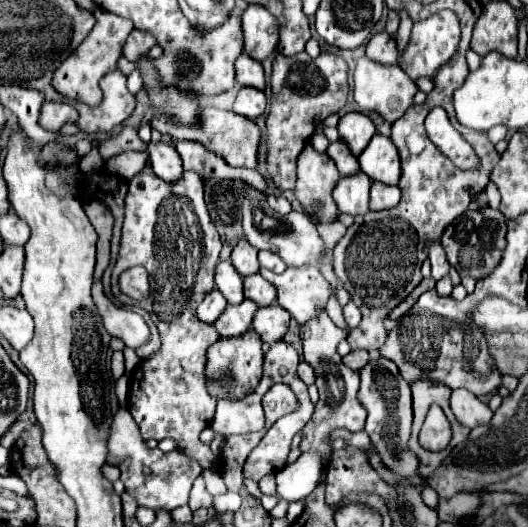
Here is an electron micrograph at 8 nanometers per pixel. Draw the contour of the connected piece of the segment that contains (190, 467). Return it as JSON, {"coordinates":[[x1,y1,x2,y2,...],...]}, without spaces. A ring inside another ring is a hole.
{"coordinates":[[123,406,113,418,113,430,109,436,109,456,107,464,113,464,121,470,121,482,125,484,125,490,137,498,139,506,151,508,151,510,175,510,189,500,189,490,193,480,203,472,197,460,185,456,181,450,173,452,161,452,159,448,151,450,147,448,145,440,139,434,139,426,135,424,129,410]]}

